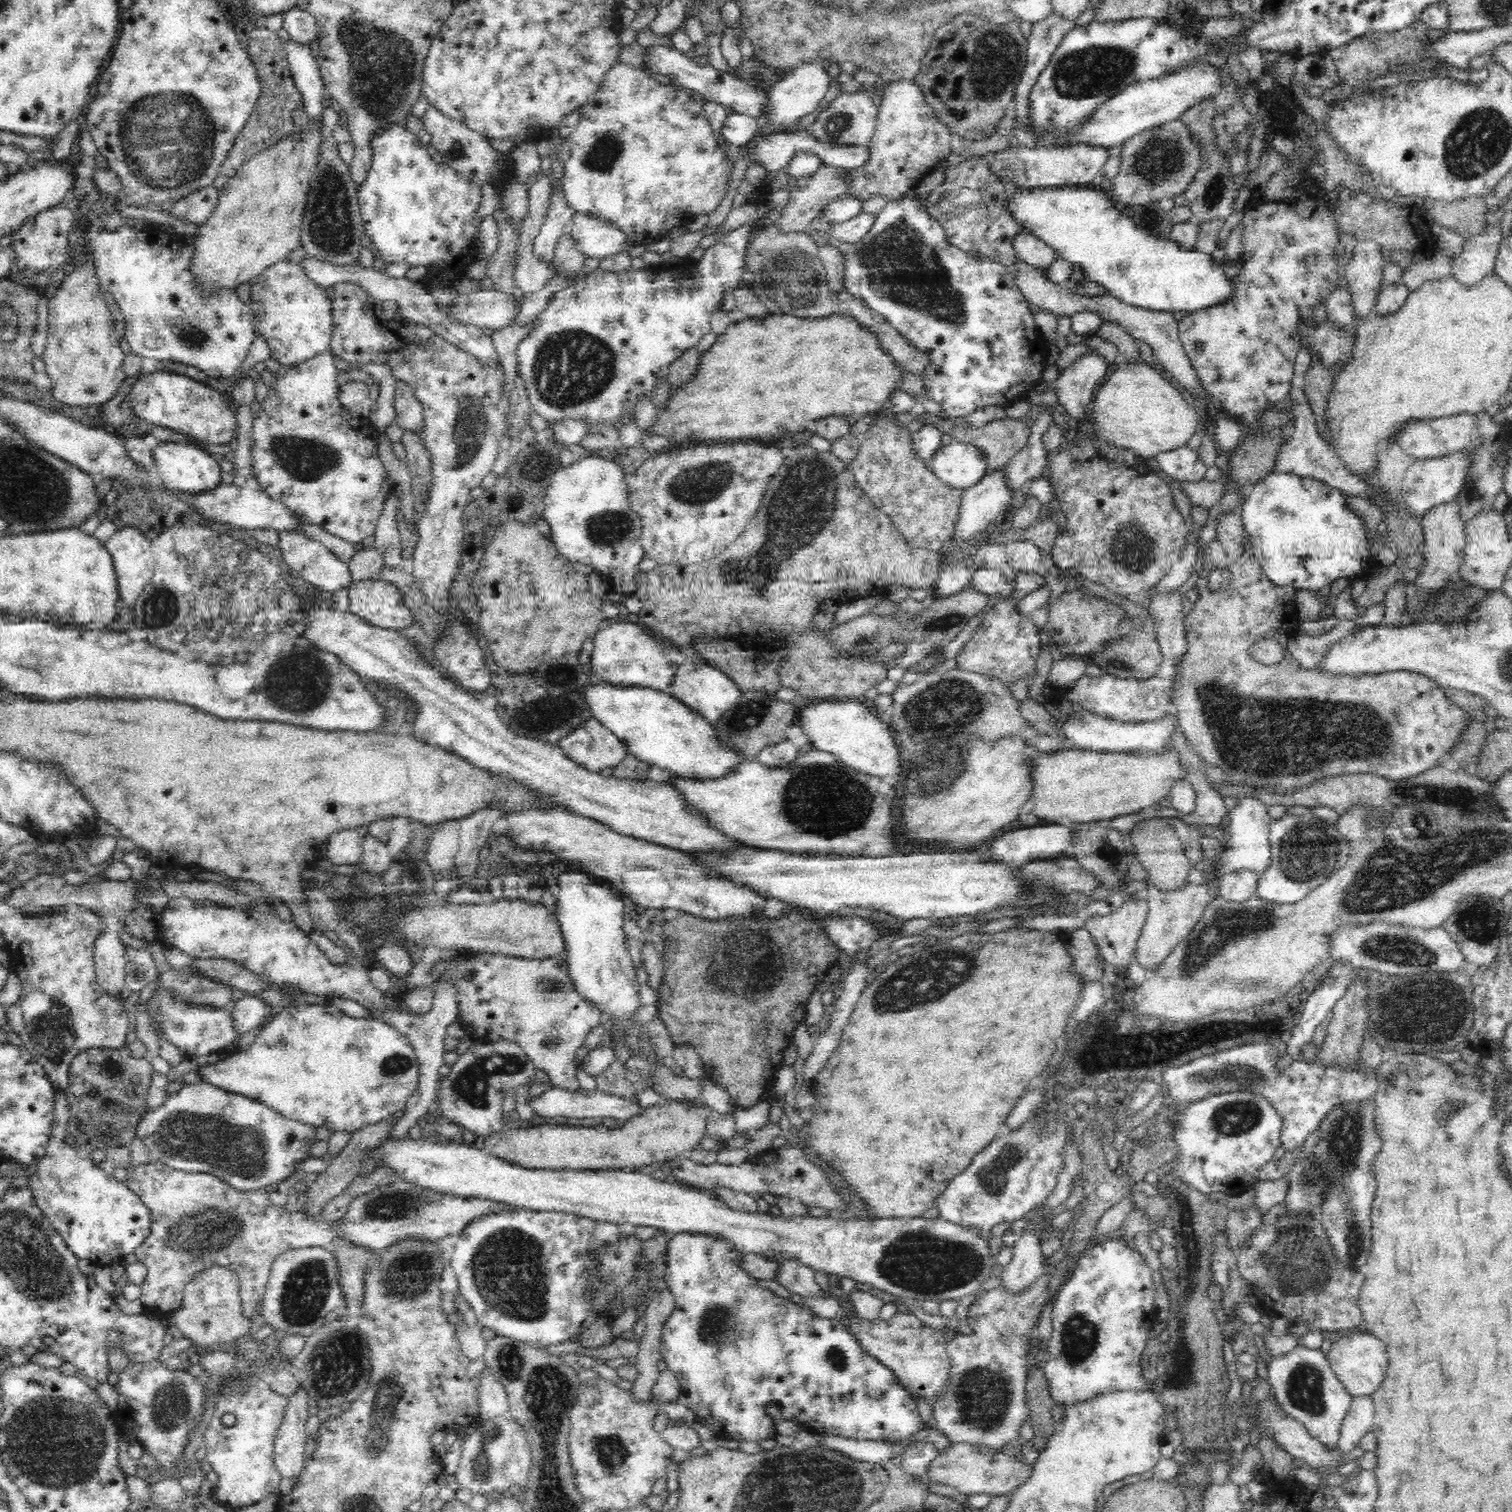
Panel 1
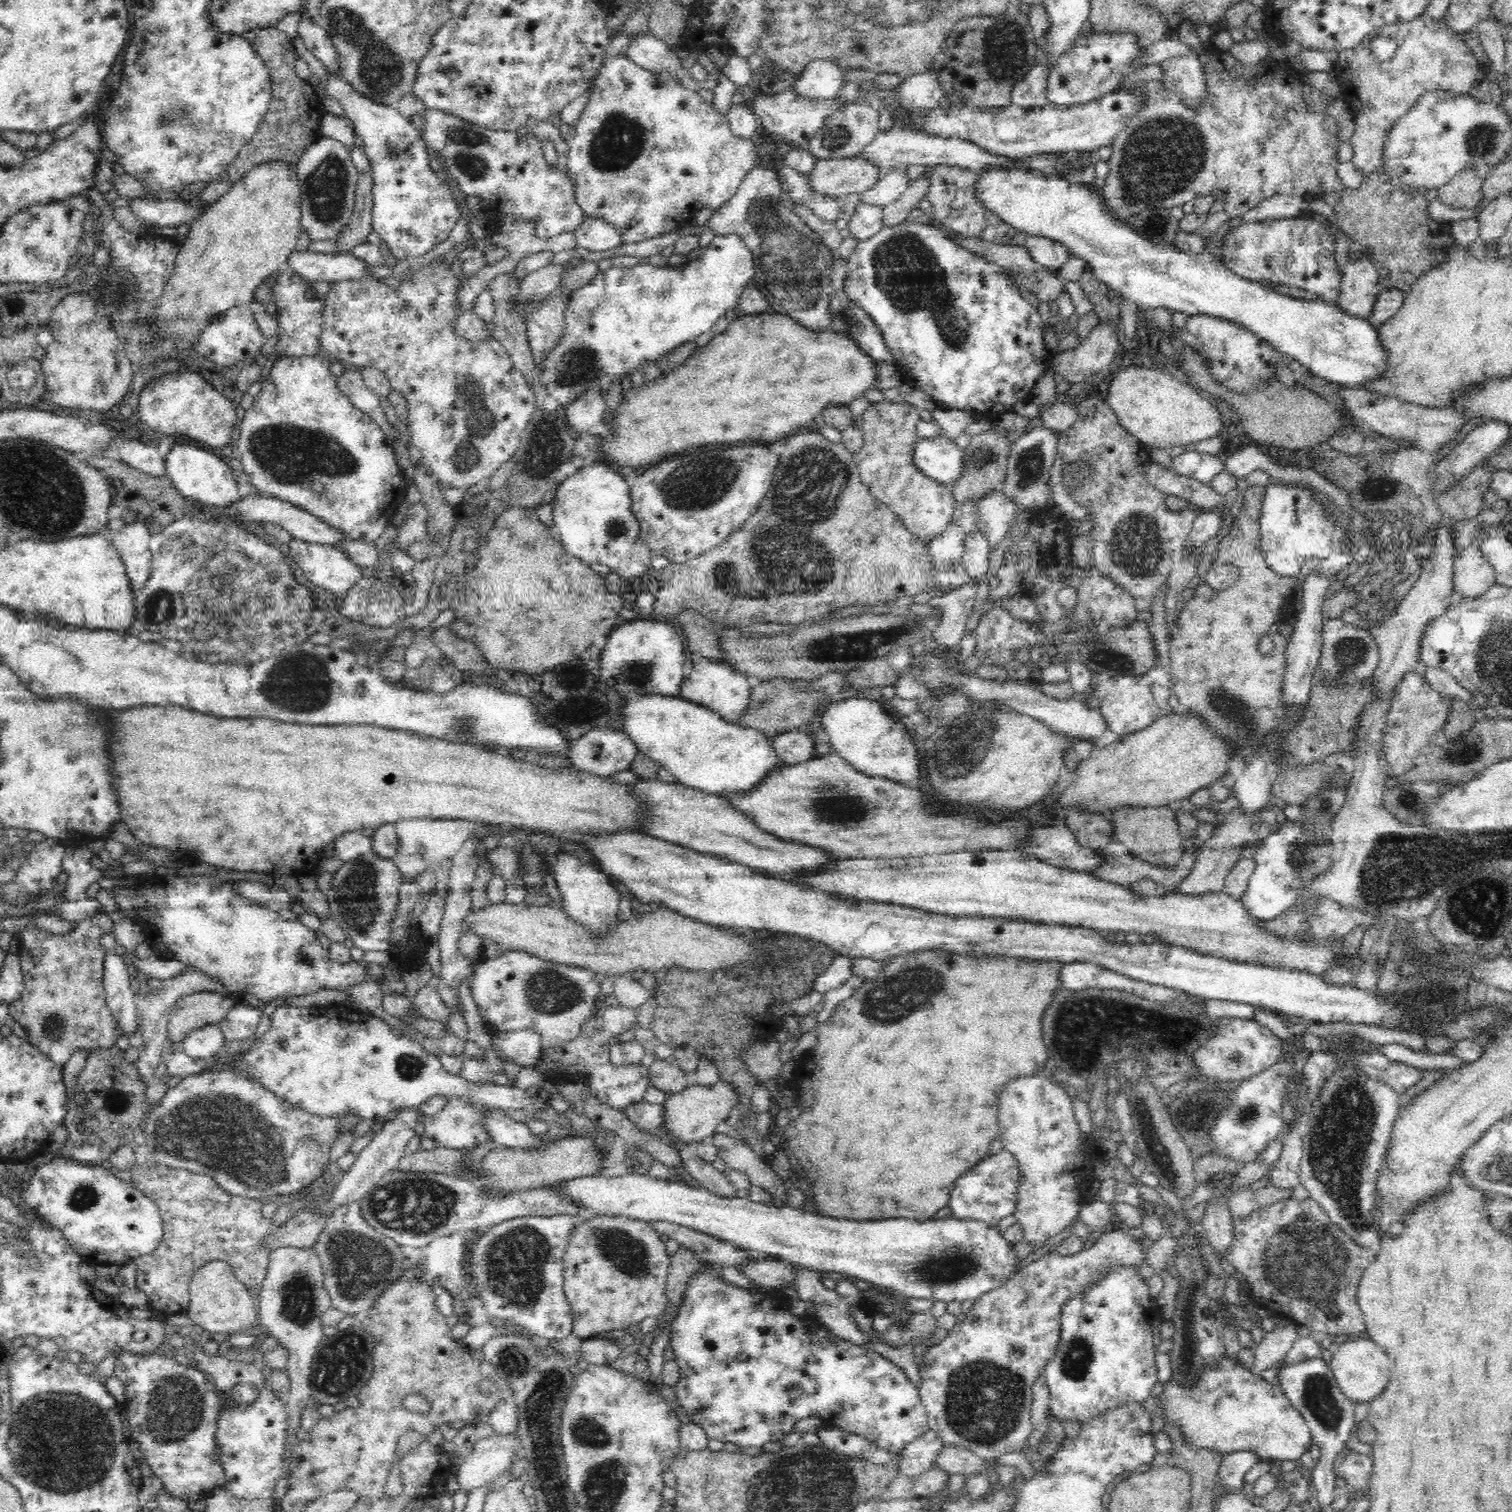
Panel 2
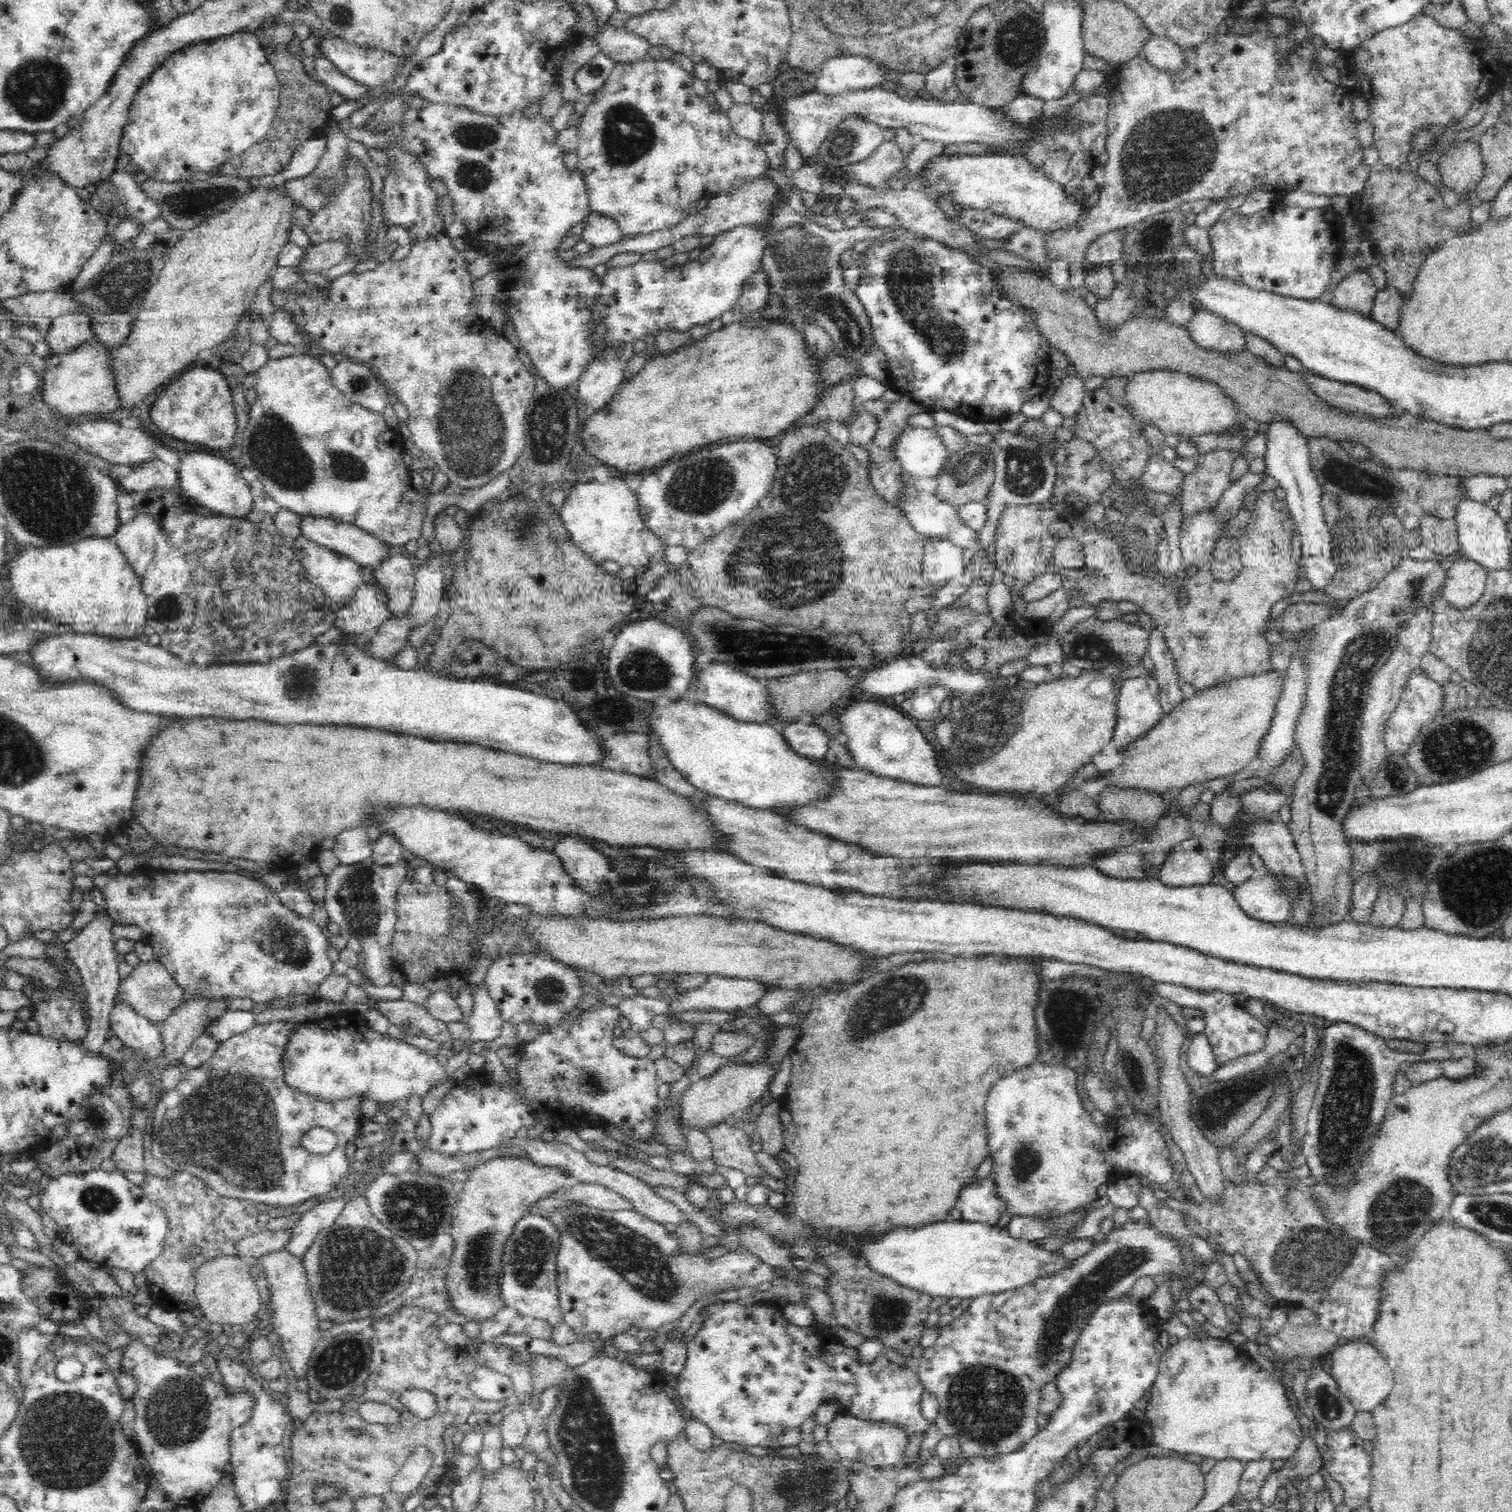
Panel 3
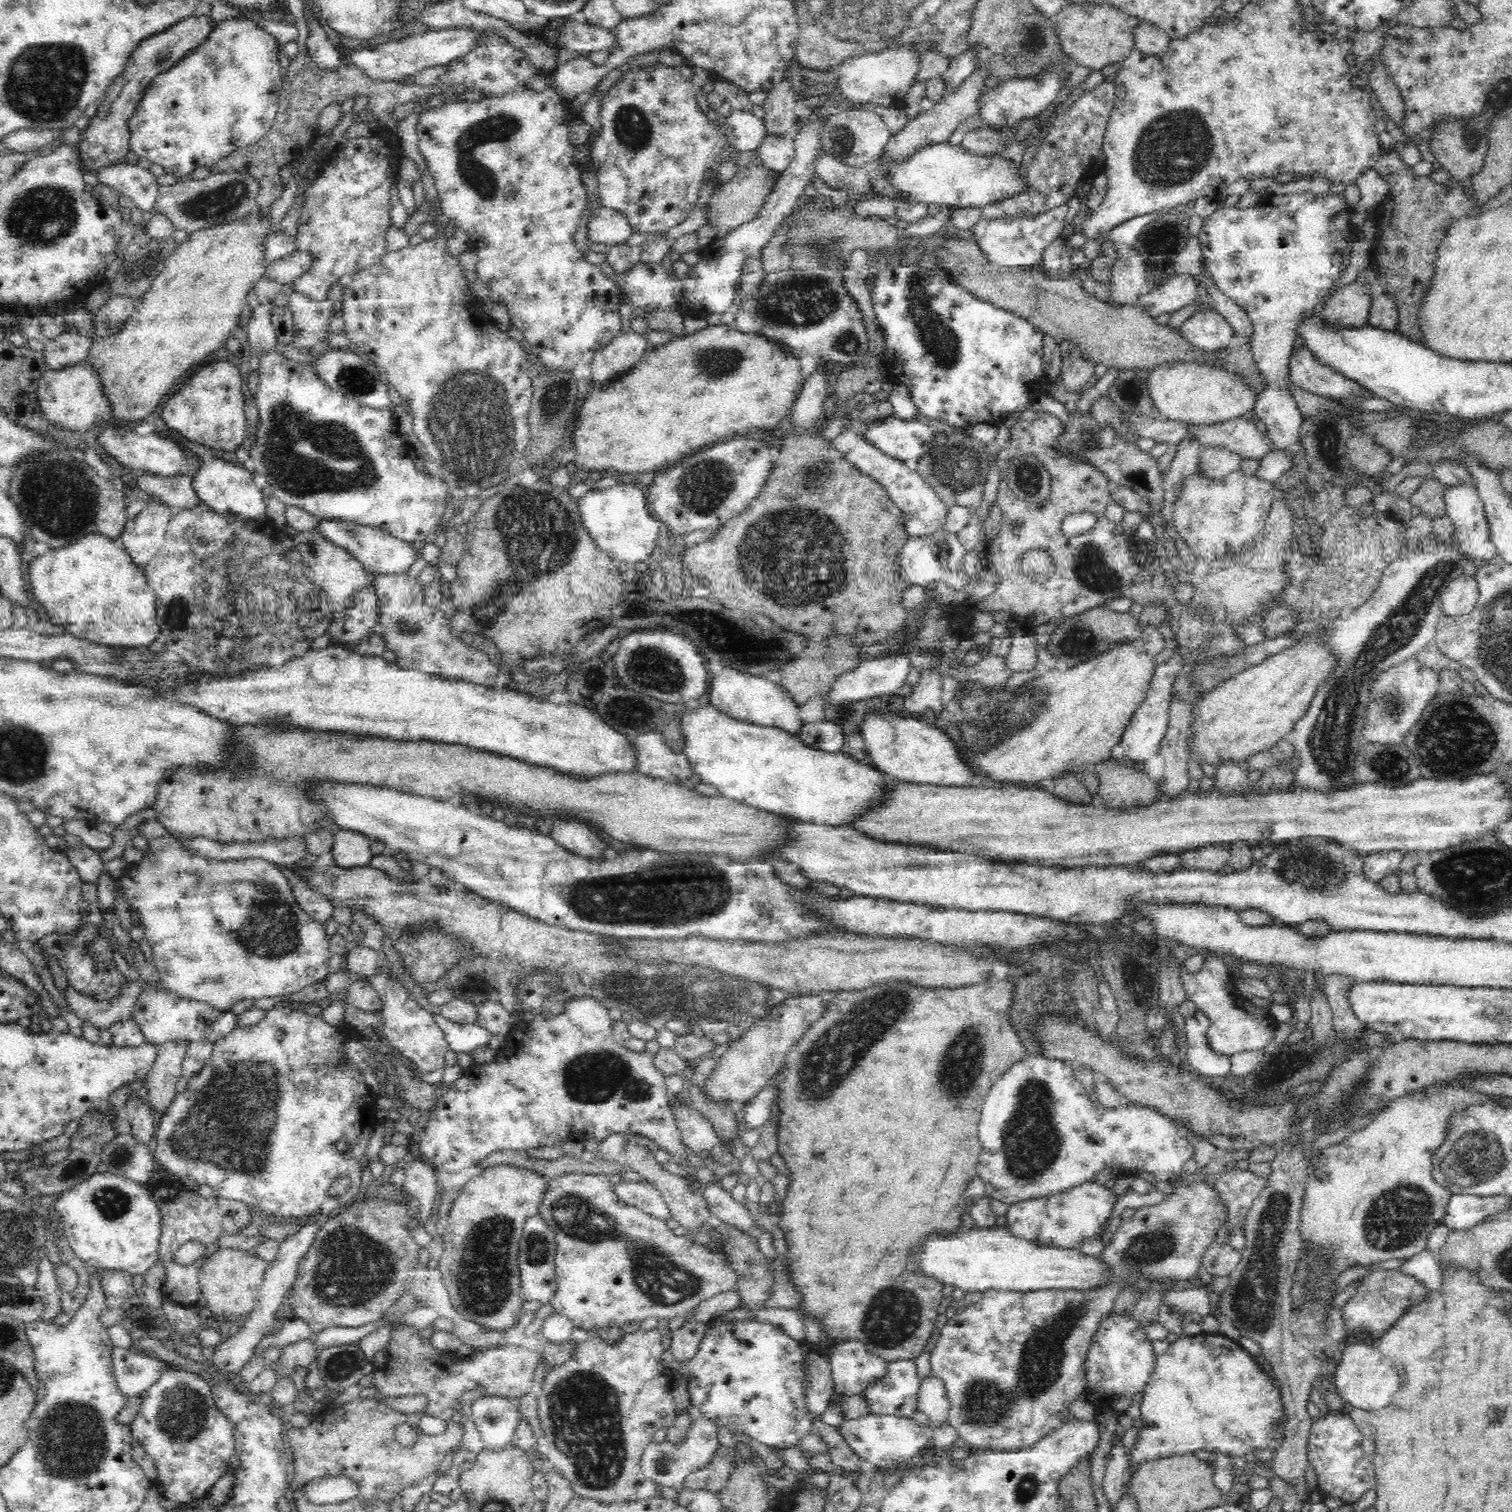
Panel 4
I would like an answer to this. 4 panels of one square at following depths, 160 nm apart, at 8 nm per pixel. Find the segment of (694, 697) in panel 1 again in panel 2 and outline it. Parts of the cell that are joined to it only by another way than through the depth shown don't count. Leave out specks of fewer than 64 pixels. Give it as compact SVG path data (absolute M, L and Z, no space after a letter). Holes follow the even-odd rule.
M700 656L695 657L692 673L685 678L679 696L712 709L724 720L737 722L750 704L752 688L746 674L736 671L722 660Z

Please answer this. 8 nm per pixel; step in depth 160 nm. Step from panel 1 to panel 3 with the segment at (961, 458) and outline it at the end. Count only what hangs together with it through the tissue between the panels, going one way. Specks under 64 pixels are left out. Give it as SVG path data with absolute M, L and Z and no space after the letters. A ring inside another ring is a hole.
M909 425L895 438L891 451L900 472L916 479L935 478L948 456L933 429Z

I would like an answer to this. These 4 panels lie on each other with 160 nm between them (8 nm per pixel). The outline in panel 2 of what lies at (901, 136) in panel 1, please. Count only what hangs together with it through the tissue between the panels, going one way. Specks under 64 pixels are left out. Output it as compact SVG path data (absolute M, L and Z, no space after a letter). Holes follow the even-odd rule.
M932 70L906 77L894 98L895 104L900 104L900 107L914 108L932 108L943 104L944 100L945 93L940 82L940 74Z

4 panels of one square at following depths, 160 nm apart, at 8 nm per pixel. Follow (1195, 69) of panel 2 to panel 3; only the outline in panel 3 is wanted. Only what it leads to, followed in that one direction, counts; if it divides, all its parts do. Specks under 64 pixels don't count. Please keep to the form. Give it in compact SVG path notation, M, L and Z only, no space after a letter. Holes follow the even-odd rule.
M1151 35L1144 41L1142 56L1162 71L1179 71L1183 67L1183 51L1170 37Z

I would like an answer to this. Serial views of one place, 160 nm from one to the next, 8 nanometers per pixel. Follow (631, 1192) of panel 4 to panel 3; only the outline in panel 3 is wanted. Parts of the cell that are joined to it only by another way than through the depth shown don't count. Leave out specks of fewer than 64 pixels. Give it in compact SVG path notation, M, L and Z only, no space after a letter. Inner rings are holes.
M576 1183L572 1188L558 1190L555 1194L541 1200L536 1206L530 1208L532 1212L538 1212L540 1208L545 1212L553 1211L560 1204L568 1203L568 1200L576 1200L578 1203L586 1203L592 1207L603 1209L634 1209L634 1202L622 1193L598 1183Z

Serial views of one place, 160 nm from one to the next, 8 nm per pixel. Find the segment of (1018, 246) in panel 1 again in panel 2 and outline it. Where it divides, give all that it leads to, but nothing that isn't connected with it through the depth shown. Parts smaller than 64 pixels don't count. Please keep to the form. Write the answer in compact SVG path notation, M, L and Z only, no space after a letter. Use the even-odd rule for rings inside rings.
M1027 235L1025 245L1036 262L1055 271L1058 271L1072 257L1071 249L1062 244L1062 241L1044 236Z

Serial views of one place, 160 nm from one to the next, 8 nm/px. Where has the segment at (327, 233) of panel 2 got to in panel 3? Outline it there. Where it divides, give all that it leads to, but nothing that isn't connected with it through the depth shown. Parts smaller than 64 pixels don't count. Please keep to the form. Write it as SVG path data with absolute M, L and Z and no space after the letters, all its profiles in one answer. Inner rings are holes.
M330 116L323 133L327 138L326 152L324 152L320 164L316 166L316 170L314 170L310 176L290 179L284 181L282 186L280 186L279 191L281 194L289 198L296 205L300 203L300 205L306 207L306 209L310 210L310 214L312 211L324 206L324 203L327 201L327 196L331 195L336 184L340 184L341 172L343 171L343 158L348 154L347 144L349 141L349 139L346 138L346 134L342 132L342 126L340 126L340 124L342 124L341 121L338 122L338 120L334 120L334 118Z

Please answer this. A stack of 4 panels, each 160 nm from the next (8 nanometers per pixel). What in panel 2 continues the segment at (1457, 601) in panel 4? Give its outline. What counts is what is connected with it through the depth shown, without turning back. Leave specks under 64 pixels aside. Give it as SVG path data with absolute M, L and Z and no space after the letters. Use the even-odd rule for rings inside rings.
M1477 541L1455 554L1453 564L1453 592L1465 598L1478 598L1496 583L1494 569L1483 558Z

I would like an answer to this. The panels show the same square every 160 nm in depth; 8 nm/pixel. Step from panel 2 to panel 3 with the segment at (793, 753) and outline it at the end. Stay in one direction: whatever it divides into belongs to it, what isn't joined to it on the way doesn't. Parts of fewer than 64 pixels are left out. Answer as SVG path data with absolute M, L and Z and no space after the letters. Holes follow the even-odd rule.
M794 720L784 724L781 729L792 749L804 756L822 759L830 750L828 732L814 723L805 724L804 721Z

